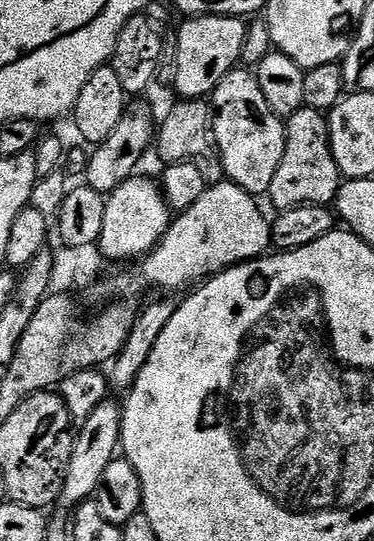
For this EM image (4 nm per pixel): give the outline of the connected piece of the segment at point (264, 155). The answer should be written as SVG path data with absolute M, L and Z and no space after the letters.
M248 68L230 71L210 95L210 105L215 111L212 119L212 137L220 155L220 170L227 181L241 186L247 194L267 195L270 180L282 164L285 123L275 114L262 96L255 73Z

